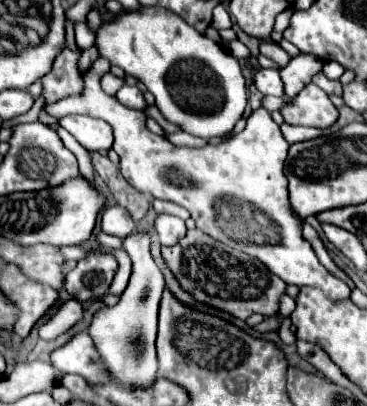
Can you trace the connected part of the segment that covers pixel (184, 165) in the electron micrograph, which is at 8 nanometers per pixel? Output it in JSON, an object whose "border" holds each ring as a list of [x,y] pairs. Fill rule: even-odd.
{"border":[[[98,57],[84,73],[84,93],[80,97],[64,97],[64,101],[46,105],[44,111],[54,119],[78,113],[104,119],[114,129],[114,151],[120,155],[122,175],[134,189],[188,209],[200,231],[260,259],[284,283],[320,287],[332,301],[350,299],[350,287],[322,267],[314,249],[302,237],[302,219],[290,209],[286,177],[282,173],[288,143],[264,107],[252,111],[246,119],[246,129],[226,143],[202,149],[176,147],[162,135],[148,131],[142,111],[124,107],[116,97],[100,89],[100,75],[96,73],[106,73],[108,69],[108,61]],[[176,181],[186,183],[176,185]]]}

